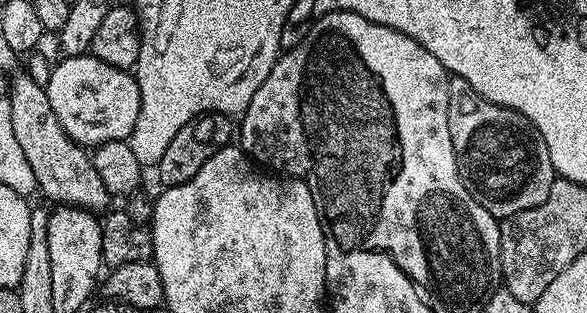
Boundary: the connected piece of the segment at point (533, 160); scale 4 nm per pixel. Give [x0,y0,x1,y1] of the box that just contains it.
[447,77,555,218]

